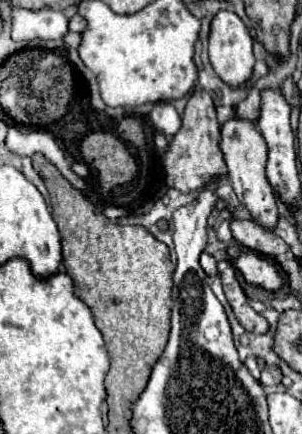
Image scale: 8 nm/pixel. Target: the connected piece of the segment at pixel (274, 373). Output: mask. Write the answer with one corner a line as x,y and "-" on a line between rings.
266,366
266,368
262,370
260,384
264,384
264,386
278,386
280,380
282,380
280,368
276,368
276,366

